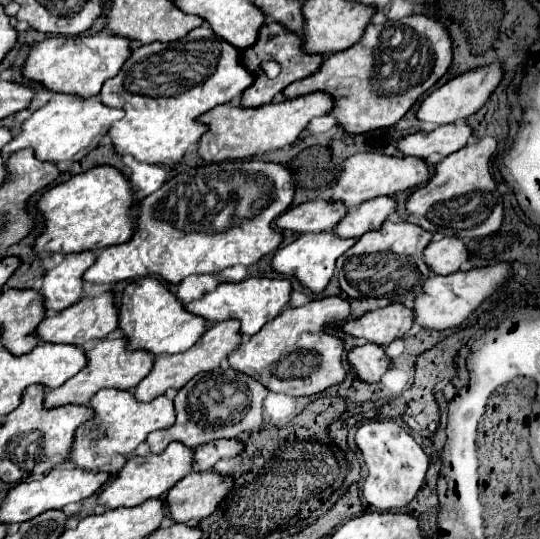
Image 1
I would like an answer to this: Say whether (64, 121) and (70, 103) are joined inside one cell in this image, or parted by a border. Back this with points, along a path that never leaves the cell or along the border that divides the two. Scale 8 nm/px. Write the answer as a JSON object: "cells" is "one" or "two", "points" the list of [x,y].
{"cells":"one","points":[[71,113]]}

